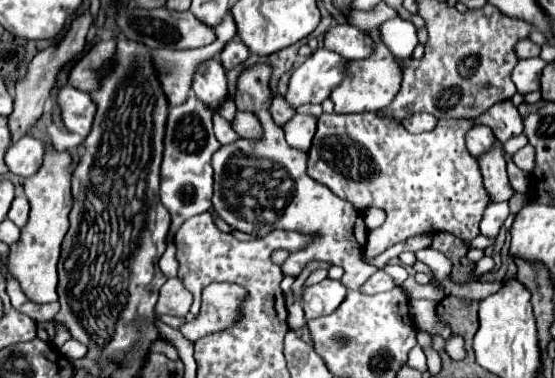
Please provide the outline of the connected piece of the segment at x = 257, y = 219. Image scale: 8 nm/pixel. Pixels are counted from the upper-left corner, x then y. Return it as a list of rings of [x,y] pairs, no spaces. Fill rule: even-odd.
[[[255,64],[245,68],[237,78],[235,104],[237,110],[251,112],[263,126],[263,136],[257,140],[239,138],[227,146],[221,146],[213,154],[215,192],[213,210],[235,230],[251,236],[265,236],[277,228],[297,230],[303,234],[315,234],[315,240],[301,252],[291,254],[281,266],[285,276],[299,276],[301,270],[313,262],[329,262],[345,270],[341,282],[349,290],[359,290],[363,282],[377,270],[363,262],[363,246],[367,242],[367,226],[363,214],[349,202],[337,198],[329,188],[307,176],[307,154],[291,148],[285,142],[285,132],[273,122],[269,112],[273,94],[269,80],[273,74],[271,64]],[[269,218],[277,218],[269,222]]]

